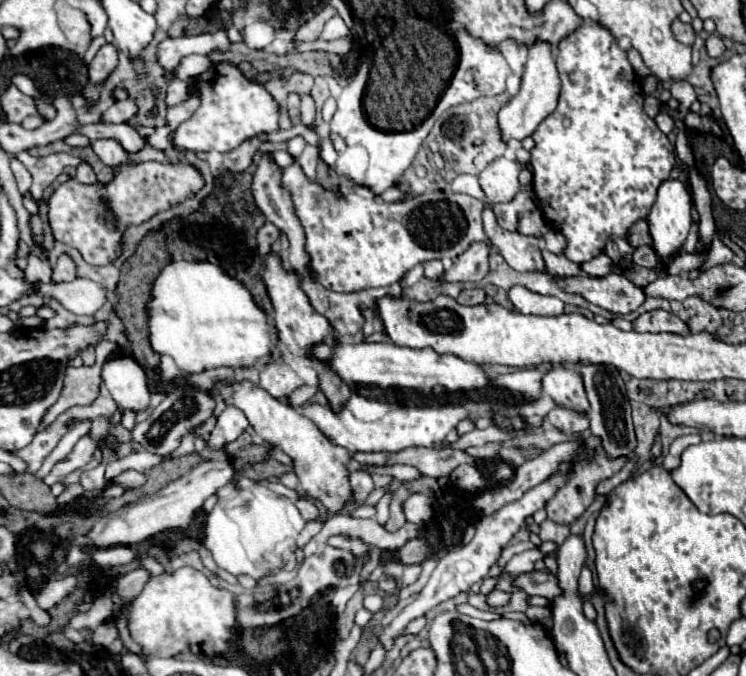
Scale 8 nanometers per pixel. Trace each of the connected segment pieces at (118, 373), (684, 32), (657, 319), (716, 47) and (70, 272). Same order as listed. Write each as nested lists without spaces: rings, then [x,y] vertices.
[[[111,355],[103,363],[103,383],[121,409],[143,411],[151,403],[143,367],[131,355]]]
[[[675,19],[673,25],[671,25],[671,29],[673,29],[673,35],[675,35],[677,41],[681,41],[681,43],[685,43],[685,45],[693,45],[693,41],[695,41],[695,31],[691,29],[691,25],[681,23],[679,19]]]
[[[663,309],[657,311],[649,311],[643,313],[637,321],[635,321],[635,329],[637,331],[651,331],[651,333],[677,333],[677,335],[687,335],[689,327],[685,321],[681,321],[677,315],[667,313]]]
[[[709,35],[709,39],[705,41],[705,47],[707,47],[707,55],[715,57],[715,59],[725,53],[725,45],[723,45],[721,37],[717,37],[717,35]]]
[[[61,255],[55,269],[53,269],[53,277],[51,281],[71,281],[75,277],[75,261],[69,255]]]

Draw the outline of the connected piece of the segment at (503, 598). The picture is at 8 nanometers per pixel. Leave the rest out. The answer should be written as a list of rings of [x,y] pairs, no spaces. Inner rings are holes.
[[[493,589],[493,591],[487,595],[487,603],[489,603],[491,607],[503,607],[503,605],[507,605],[509,597],[511,597],[511,593],[505,593],[505,591],[499,591],[499,589]]]

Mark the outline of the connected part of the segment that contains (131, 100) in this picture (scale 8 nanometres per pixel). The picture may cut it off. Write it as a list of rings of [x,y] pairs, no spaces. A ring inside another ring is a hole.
[[[127,97],[123,101],[115,101],[103,115],[101,121],[103,123],[123,123],[129,121],[133,117],[137,117],[139,113],[139,105],[135,101],[135,97]]]

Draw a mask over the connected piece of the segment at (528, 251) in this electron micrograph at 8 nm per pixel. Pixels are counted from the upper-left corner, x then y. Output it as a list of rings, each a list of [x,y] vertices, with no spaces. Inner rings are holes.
[[[491,209],[483,211],[483,229],[487,233],[489,243],[499,249],[503,259],[515,271],[539,271],[539,269],[543,269],[543,257],[539,251],[537,237],[527,237],[521,233],[511,233],[511,231],[501,229],[497,225]]]

